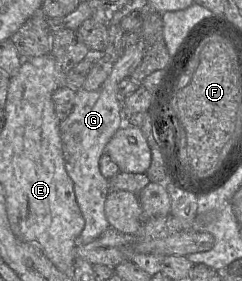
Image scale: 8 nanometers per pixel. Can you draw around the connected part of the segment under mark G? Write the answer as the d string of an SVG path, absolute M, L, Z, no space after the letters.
M142 39L136 45L125 49L122 56L112 66L110 74L100 89L77 90L71 113L60 122L65 169L73 181L76 201L85 221L84 228L77 238L77 245L86 245L94 241L110 227L104 209L109 184L108 179L101 174L99 161L105 153L107 143L125 123L118 85L123 79L129 78L138 67L143 59L144 51Z

